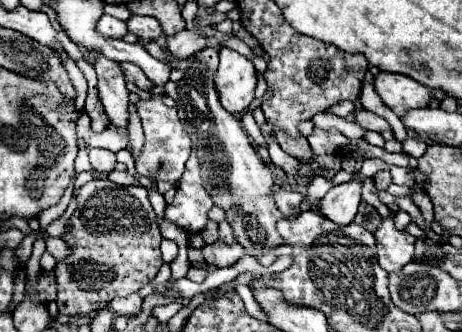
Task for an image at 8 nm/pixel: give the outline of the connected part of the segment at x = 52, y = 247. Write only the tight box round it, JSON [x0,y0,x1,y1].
[45,235,69,261]

